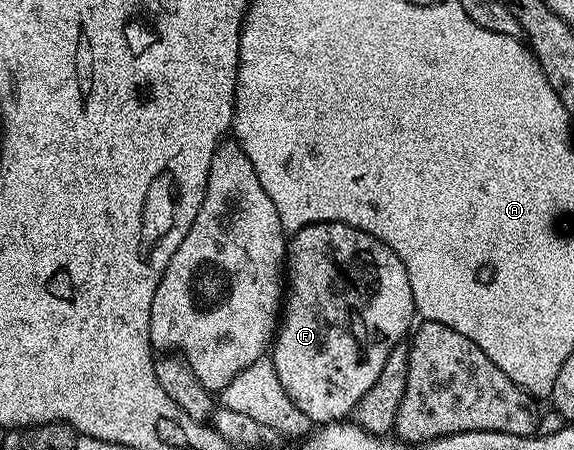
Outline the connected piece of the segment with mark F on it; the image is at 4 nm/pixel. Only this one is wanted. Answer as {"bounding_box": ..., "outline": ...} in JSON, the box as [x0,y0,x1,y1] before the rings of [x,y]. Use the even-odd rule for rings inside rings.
{"bounding_box":[269,222,417,426],"outline":[[[341,222],[310,224],[294,232],[287,245],[285,268],[285,299],[281,305],[281,319],[269,358],[277,370],[277,378],[281,378],[281,386],[285,386],[285,394],[289,394],[289,398],[295,403],[297,410],[301,410],[301,414],[305,414],[319,426],[342,421],[354,413],[361,394],[365,394],[365,390],[369,390],[369,386],[377,382],[377,374],[381,374],[381,366],[385,366],[385,358],[389,358],[389,350],[393,350],[393,346],[404,343],[405,337],[412,331],[411,319],[416,319],[417,313],[413,302],[413,290],[409,286],[409,274],[405,274],[405,266],[401,258],[397,258],[397,254],[389,250],[389,246],[365,234],[360,228]]]}

